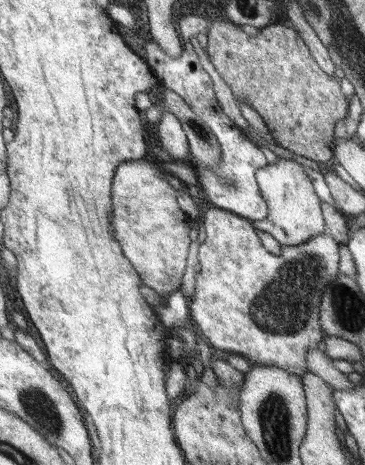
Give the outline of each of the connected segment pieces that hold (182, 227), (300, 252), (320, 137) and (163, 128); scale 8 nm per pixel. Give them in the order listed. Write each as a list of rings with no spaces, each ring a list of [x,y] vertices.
[[[127,160],[118,167],[114,185],[115,225],[125,253],[142,275],[142,282],[166,300],[182,284],[190,239],[190,218],[176,202],[178,192],[170,186],[156,163]]]
[[[218,207],[205,208],[201,213],[207,237],[199,246],[200,273],[195,274],[196,289],[189,301],[190,319],[199,334],[211,348],[241,355],[252,365],[277,367],[303,376],[307,372],[306,355],[324,338],[323,328],[320,328],[320,303],[325,286],[338,276],[339,242],[334,238],[322,238],[320,234],[301,245],[281,245],[281,253],[276,256],[261,244],[252,221]]]
[[[217,19],[208,30],[207,37],[205,52],[210,62],[231,88],[235,98],[245,100],[248,106],[260,114],[274,142],[294,154],[315,160],[324,168],[330,165],[334,155],[336,129],[342,118],[346,118],[346,112],[349,112],[348,100],[340,92],[340,84],[334,80],[334,76],[326,73],[317,63],[297,29],[275,20],[267,27],[262,27],[256,36],[249,36],[240,30],[240,26]]]
[[[166,110],[158,123],[158,138],[162,148],[172,157],[183,160],[188,156],[189,142],[182,128],[181,120],[173,112]]]

